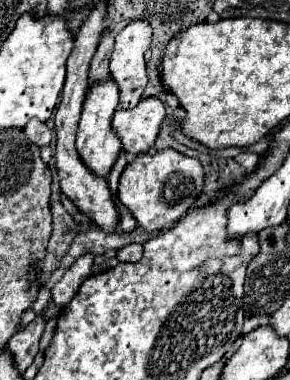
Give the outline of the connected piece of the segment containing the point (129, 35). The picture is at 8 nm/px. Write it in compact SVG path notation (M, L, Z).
M135 20L127 24L119 36L115 38L115 48L111 52L109 70L111 78L119 88L119 106L121 108L133 108L143 96L143 90L147 86L147 68L145 68L145 52L151 46L151 26L145 20Z

